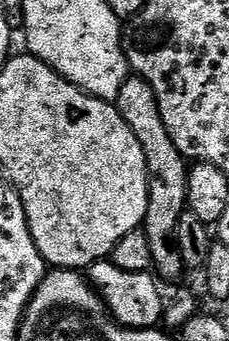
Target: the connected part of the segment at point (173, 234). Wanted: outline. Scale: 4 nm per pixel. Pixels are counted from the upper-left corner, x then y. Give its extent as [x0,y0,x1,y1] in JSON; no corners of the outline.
[117,77,188,280]

